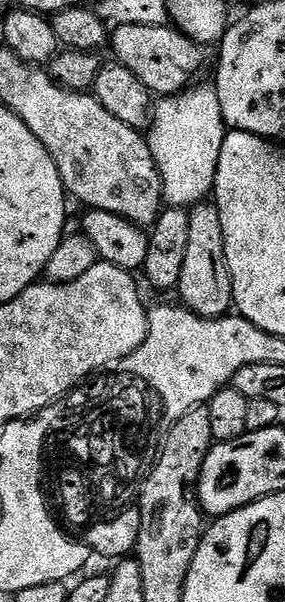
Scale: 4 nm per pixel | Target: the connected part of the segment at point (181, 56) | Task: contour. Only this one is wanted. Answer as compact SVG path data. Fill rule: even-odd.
M117 26L113 29L108 44L111 49L114 47L113 59L128 66L128 70L132 70L132 74L136 74L136 78L140 78L140 82L144 82L150 93L158 98L185 92L195 83L194 75L206 64L206 56L202 53L205 52L203 45L190 40L173 26Z

